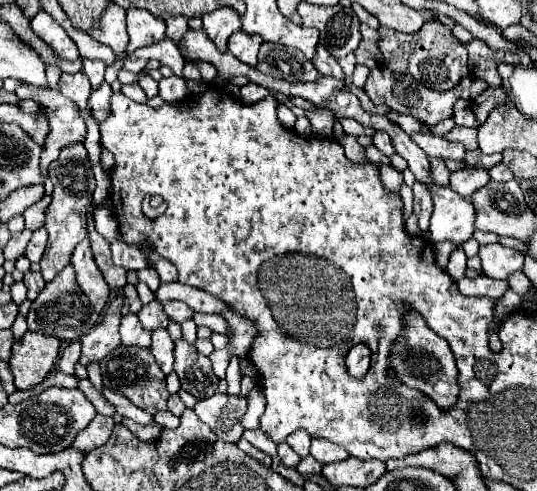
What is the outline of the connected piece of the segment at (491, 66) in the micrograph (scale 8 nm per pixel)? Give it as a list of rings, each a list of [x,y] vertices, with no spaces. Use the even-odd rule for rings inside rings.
[[[473,39],[471,43],[465,43],[465,47],[469,51],[469,71],[471,71],[471,75],[483,79],[485,83],[489,83],[493,87],[501,85],[497,65],[503,63],[505,51],[493,51],[481,39]]]

